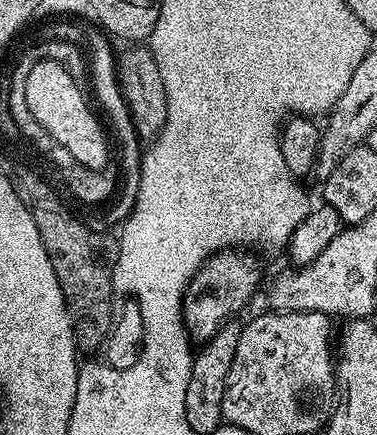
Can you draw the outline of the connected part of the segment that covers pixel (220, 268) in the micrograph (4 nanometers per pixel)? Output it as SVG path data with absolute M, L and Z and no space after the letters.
M236 248L220 250L188 282L188 289L184 291L184 324L197 343L212 339L225 322L240 316L236 314L242 313L255 296L256 285L260 282L260 266L244 254L247 253Z

